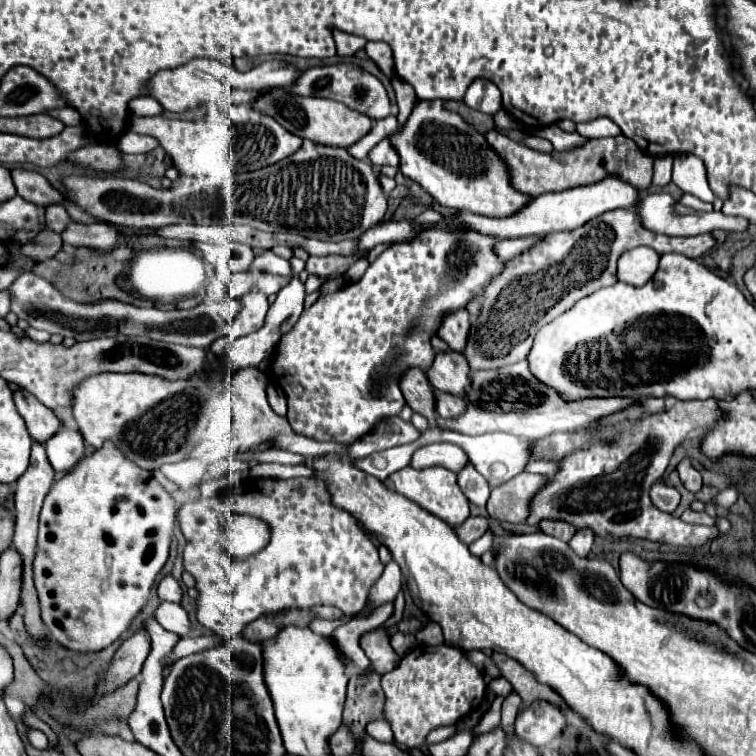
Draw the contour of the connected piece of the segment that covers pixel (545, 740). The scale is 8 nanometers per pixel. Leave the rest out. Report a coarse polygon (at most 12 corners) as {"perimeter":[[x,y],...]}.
{"perimeter":[[538,699],[520,709],[514,735],[534,747],[556,741],[566,711]]}

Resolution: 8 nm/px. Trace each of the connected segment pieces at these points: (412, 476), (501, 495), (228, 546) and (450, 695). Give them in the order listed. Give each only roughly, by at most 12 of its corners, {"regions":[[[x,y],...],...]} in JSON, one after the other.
{"regions":[[[444,467],[390,475],[394,489],[452,527],[468,499]],[[522,473],[488,499],[488,515],[524,523],[548,475]],[[230,515],[222,551],[244,559],[262,551],[270,527],[252,515]],[[416,645],[382,675],[394,739],[472,713],[484,677],[450,645]]]}

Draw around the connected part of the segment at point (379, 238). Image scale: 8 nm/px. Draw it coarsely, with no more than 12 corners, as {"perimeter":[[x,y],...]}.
{"perimeter":[[410,219],[374,225],[358,251],[378,243],[408,243],[416,237]]}

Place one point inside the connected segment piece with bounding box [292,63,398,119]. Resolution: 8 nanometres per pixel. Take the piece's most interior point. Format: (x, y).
(343, 82)

